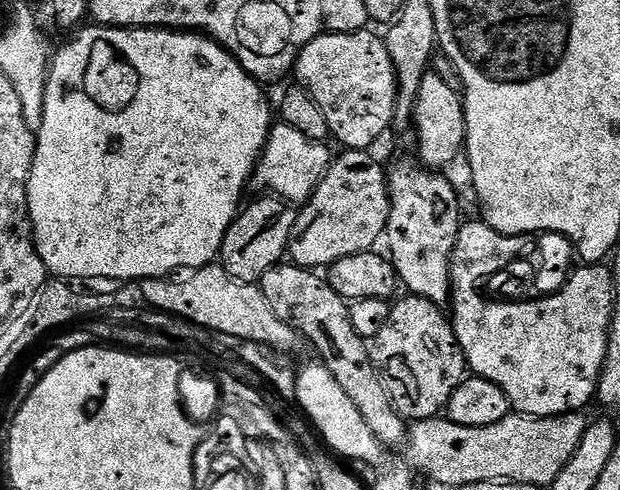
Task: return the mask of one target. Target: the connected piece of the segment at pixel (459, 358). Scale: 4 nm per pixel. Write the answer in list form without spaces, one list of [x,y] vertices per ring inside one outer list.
[[[407,294],[405,298],[391,306],[384,329],[373,339],[372,362],[390,402],[403,419],[433,419],[445,412],[452,393],[467,378],[466,358],[456,341],[453,322],[439,304],[419,295]]]

